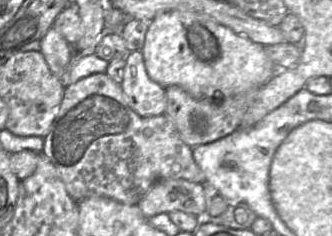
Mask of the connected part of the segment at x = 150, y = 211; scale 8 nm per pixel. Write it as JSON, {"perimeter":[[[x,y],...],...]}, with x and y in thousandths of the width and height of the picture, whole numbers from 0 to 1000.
{"perimeter":[[[554,758],[482,763],[461,780],[410,869],[440,924],[518,894],[551,894],[590,919],[614,919],[617,780]]]}

